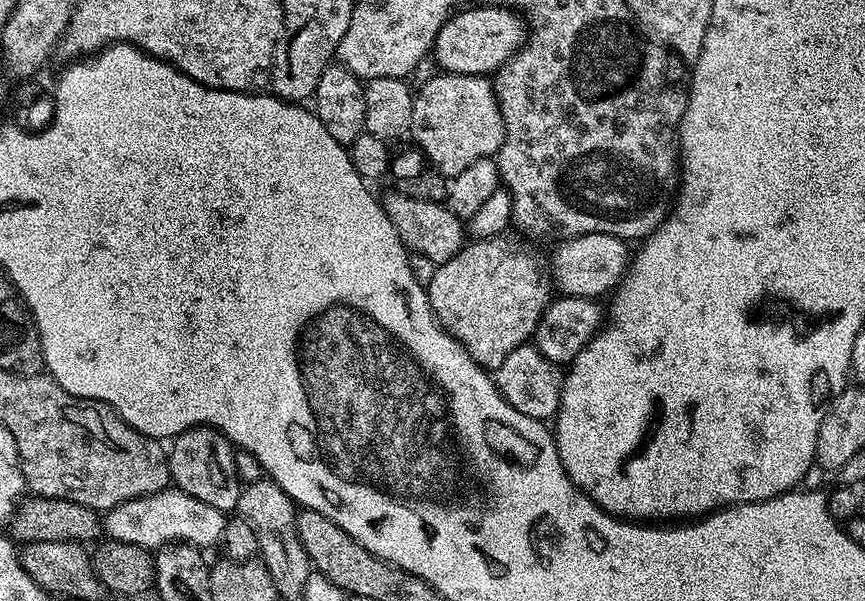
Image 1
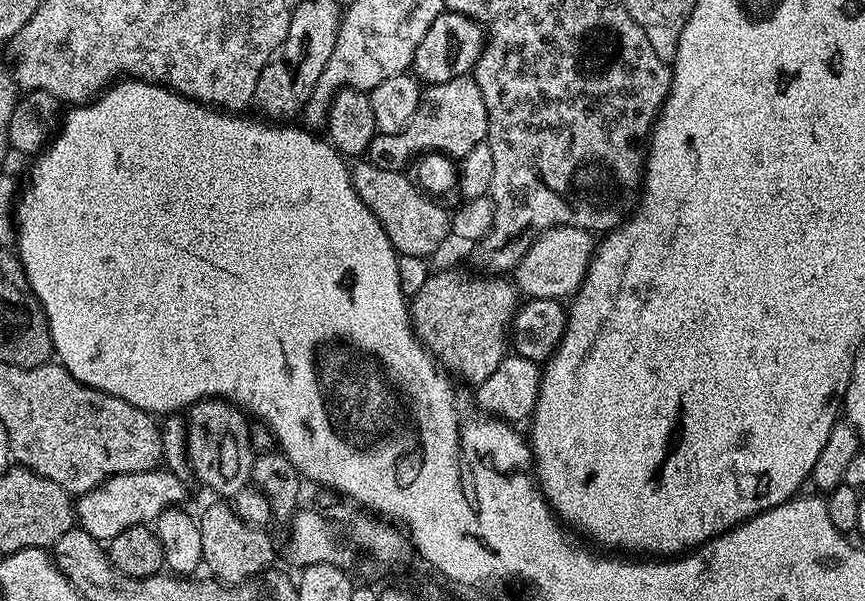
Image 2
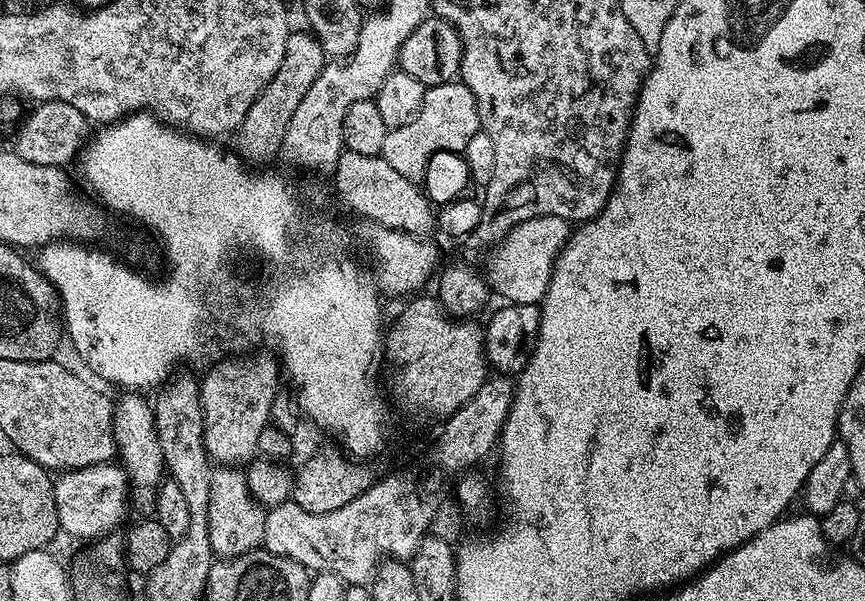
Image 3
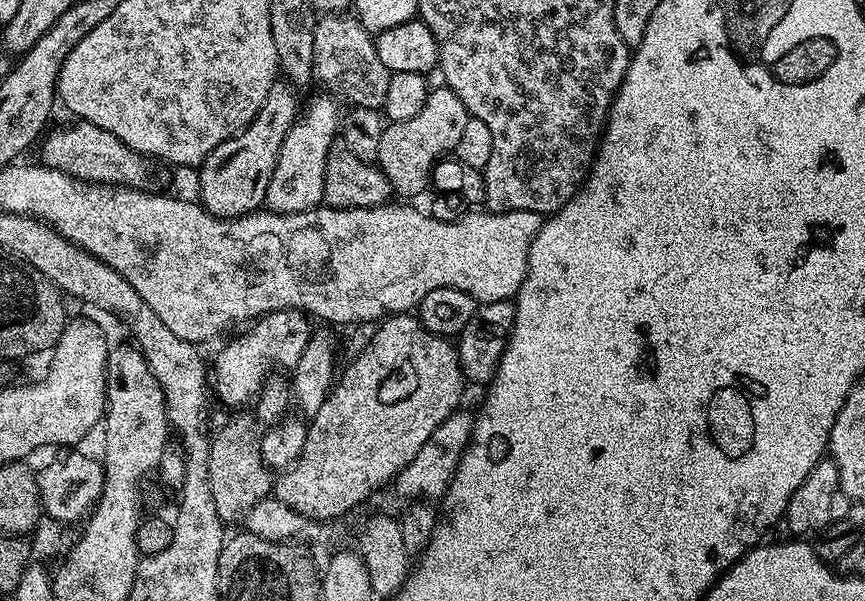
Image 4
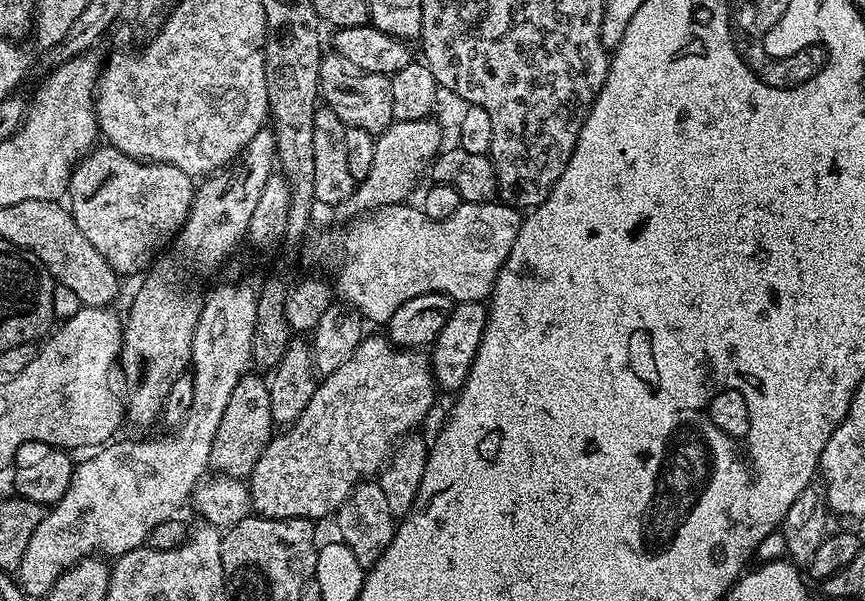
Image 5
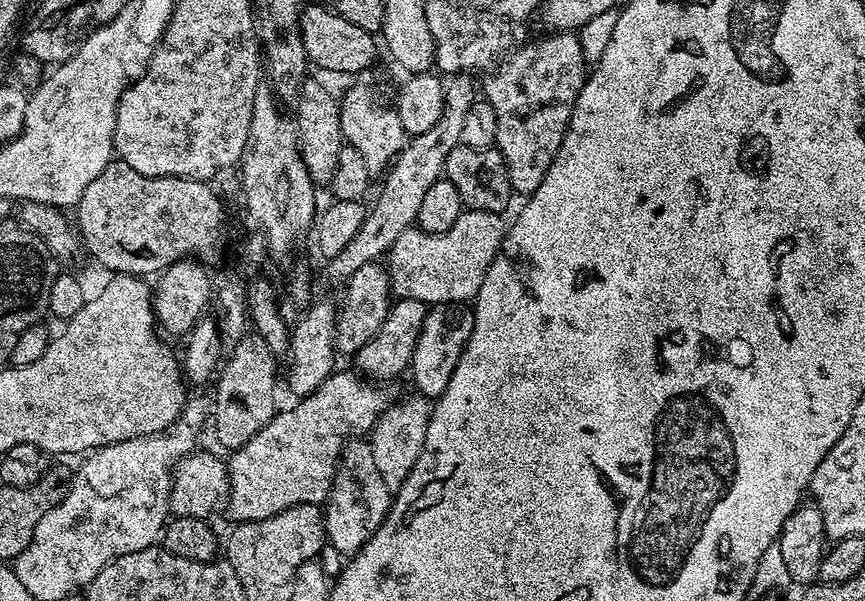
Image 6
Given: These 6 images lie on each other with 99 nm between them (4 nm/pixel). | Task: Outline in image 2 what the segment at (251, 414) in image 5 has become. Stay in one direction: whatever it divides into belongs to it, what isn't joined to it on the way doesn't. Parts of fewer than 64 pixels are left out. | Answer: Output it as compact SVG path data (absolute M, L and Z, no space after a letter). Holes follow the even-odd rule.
M216 502L204 513L199 514L198 523L202 538L203 567L209 568L211 575L226 585L243 584L273 567L272 559L276 552L272 549L272 540L267 531L251 528L238 518L236 509L228 502Z

